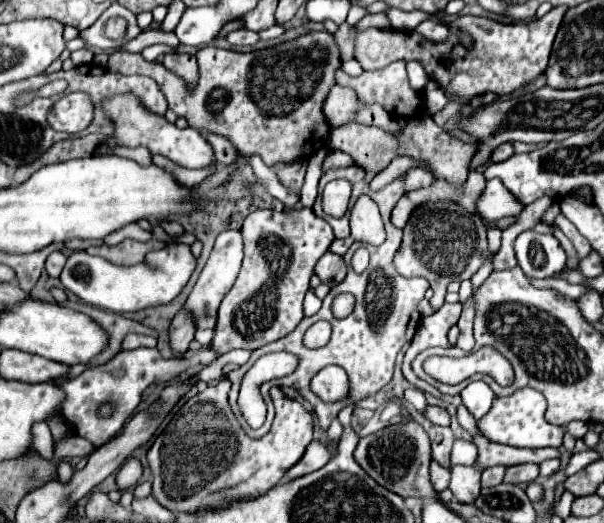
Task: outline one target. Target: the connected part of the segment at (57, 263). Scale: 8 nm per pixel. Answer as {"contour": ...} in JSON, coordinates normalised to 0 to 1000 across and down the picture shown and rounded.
{"contour":[[[88,482],[88,486],[78,493],[78,505],[75,505],[78,524],[88,528],[88,532],[94,532],[94,528],[101,524],[104,509],[108,509],[108,497],[111,497],[111,493],[108,493],[104,482]]]}

